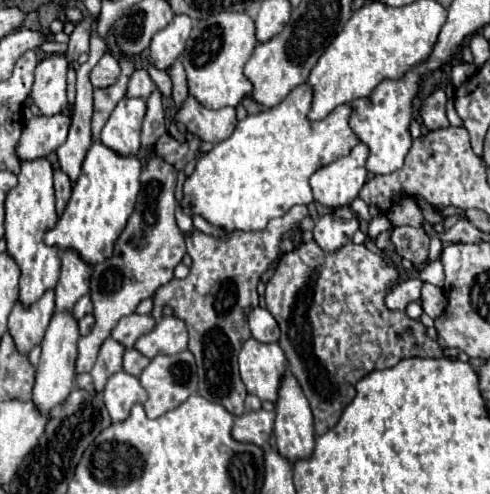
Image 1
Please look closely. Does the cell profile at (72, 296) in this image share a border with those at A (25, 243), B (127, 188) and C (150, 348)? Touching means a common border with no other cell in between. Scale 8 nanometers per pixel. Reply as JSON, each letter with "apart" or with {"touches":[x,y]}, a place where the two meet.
{"A":{"touches":[59,271]},"B":{"touches":[78,256]},"C":"apart"}

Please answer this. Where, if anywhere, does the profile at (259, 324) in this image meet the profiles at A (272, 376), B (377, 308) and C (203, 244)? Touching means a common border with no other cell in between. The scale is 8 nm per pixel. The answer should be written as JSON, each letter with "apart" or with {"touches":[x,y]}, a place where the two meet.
{"A":{"touches":[261,341]},"B":{"touches":[276,322]},"C":{"touches":[247,319]}}

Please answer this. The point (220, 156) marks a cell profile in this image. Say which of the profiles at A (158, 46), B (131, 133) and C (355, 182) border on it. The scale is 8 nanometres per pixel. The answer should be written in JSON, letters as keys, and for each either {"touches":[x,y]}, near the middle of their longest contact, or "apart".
{"A":"apart","B":"apart","C":{"touches":[325,165]}}

